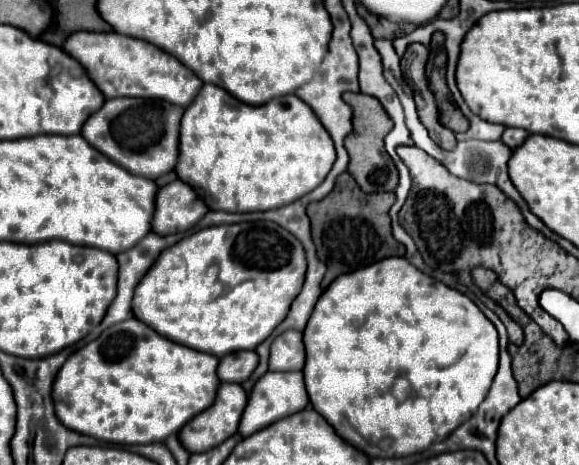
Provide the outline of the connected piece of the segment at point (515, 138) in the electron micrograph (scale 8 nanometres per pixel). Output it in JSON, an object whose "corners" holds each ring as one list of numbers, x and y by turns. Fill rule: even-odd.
{"corners":[[508,127,502,135,502,141,510,147,510,149,516,149,524,143,524,139,528,137,528,133,524,129,516,129,516,127]]}

